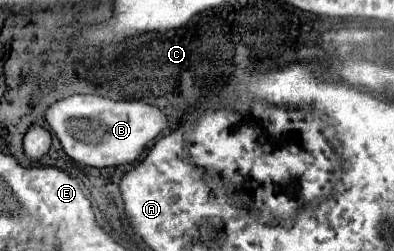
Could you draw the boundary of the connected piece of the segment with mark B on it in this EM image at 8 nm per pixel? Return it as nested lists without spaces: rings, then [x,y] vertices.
[[[70,95],[60,99],[44,111],[44,119],[56,133],[66,155],[90,167],[134,163],[142,151],[168,127],[166,117],[158,107],[142,101],[112,101],[98,95]]]

